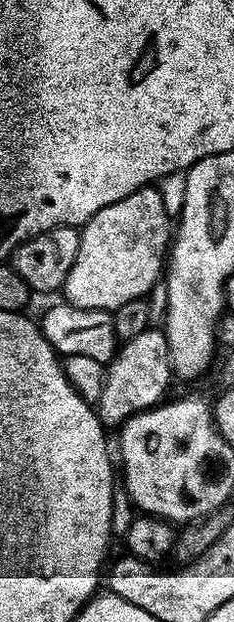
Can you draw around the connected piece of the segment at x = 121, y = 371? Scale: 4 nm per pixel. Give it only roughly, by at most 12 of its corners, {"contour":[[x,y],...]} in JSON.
{"contour":[[164,328],[108,362],[102,425],[162,404],[175,370]]}

